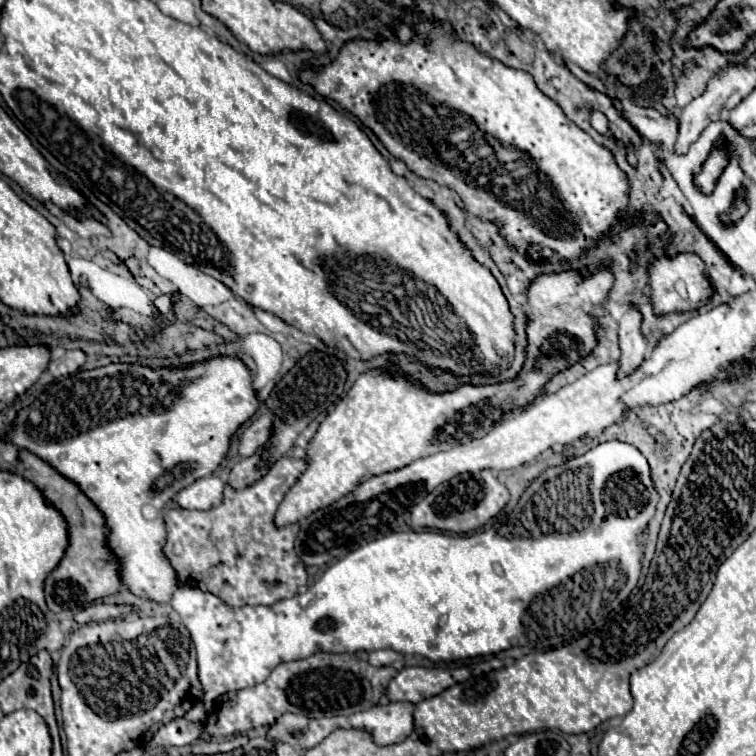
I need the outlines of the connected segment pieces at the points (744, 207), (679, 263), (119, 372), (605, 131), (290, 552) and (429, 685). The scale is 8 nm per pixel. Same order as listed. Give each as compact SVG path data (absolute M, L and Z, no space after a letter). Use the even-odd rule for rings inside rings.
M738 188L736 190L736 198L734 198L734 202L732 202L732 206L730 206L730 210L728 212L722 212L720 214L720 222L722 224L736 224L736 222L740 222L742 218L744 218L744 214L748 212L748 202L746 202L746 190L744 188Z
M654 214L644 216L644 224L648 226L648 240L652 244L654 262L648 270L650 276L650 288L652 288L652 302L656 314L668 314L678 310L696 310L708 296L710 296L710 282L704 274L704 264L694 254L678 254L676 258L666 258L666 224L662 220L656 220Z
M214 356L208 360L192 362L192 364L178 366L178 368L150 368L150 366L142 366L142 364L116 362L116 364L96 368L96 370L86 370L86 372L82 370L74 376L62 378L62 380L56 380L54 384L50 384L46 388L46 392L40 394L32 402L32 406L26 406L24 410L18 412L16 426L14 426L12 434L6 436L6 440L24 448L24 450L34 452L36 456L42 456L42 460L46 460L48 464L54 464L54 468L58 468L58 472L62 472L62 476L70 476L70 480L78 480L78 486L82 488L82 492L86 492L86 496L90 496L90 500L94 500L94 504L98 504L98 508L102 508L102 514L106 516L106 524L110 524L110 548L114 548L114 554L122 560L122 582L136 596L148 598L154 602L162 602L162 508L182 488L216 472L216 468L222 464L222 460L230 452L232 436L238 432L238 428L246 420L250 420L258 412L258 408L260 408L260 402L258 402L258 396L252 386L252 372L248 370L248 366L240 358L234 358L234 356ZM144 504L146 504L146 510L148 508L154 510L154 516L148 516L148 514L144 516Z
M588 108L588 114L590 114L590 124L592 124L592 128L596 130L596 132L600 132L602 136L610 136L610 122L608 122L608 118L600 112L600 110L596 110L596 108Z
M284 456L258 484L242 492L226 486L224 502L218 508L208 512L166 510L164 522L168 540L164 554L176 568L178 580L186 586L212 592L234 608L246 604L276 604L284 598L292 598L298 586L308 584L306 564L294 550L300 524L276 526L274 522L280 502L298 482L306 466L306 458Z
M406 666L388 684L388 698L392 702L412 702L418 704L442 690L464 682L472 676L472 666L460 668L424 668Z

